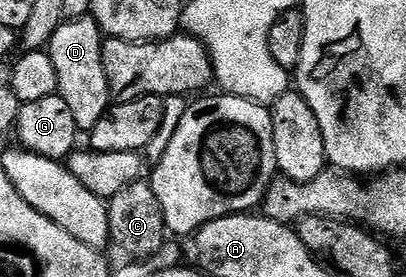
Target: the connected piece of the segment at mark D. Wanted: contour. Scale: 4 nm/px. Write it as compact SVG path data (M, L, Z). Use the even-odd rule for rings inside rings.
M88 16L75 21L63 21L56 35L52 35L48 46L52 64L56 67L57 96L62 97L64 103L68 103L68 108L72 111L72 119L76 119L76 127L79 131L88 131L96 127L96 123L104 119L112 104L108 75L104 75L103 40L102 28L93 17Z

